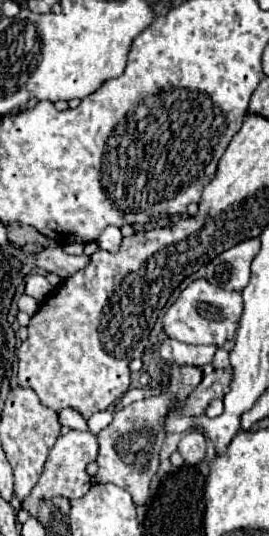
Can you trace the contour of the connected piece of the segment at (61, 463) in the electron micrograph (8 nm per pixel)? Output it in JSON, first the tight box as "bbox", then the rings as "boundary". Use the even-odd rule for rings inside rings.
{"bbox":[22,431,98,515],"boundary":[[[68,431],[66,435],[60,435],[56,445],[52,447],[48,461],[44,465],[44,473],[38,481],[38,485],[32,489],[32,495],[22,503],[30,515],[36,515],[40,499],[44,495],[68,495],[68,499],[78,499],[80,495],[88,493],[92,487],[92,477],[86,473],[86,465],[92,463],[98,455],[98,443],[96,437],[88,431]]]}

